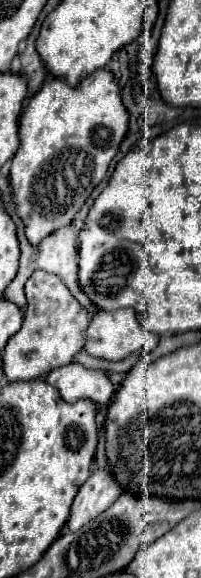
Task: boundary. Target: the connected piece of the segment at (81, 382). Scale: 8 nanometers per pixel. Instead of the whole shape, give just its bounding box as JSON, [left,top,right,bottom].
[46,362,114,406]

